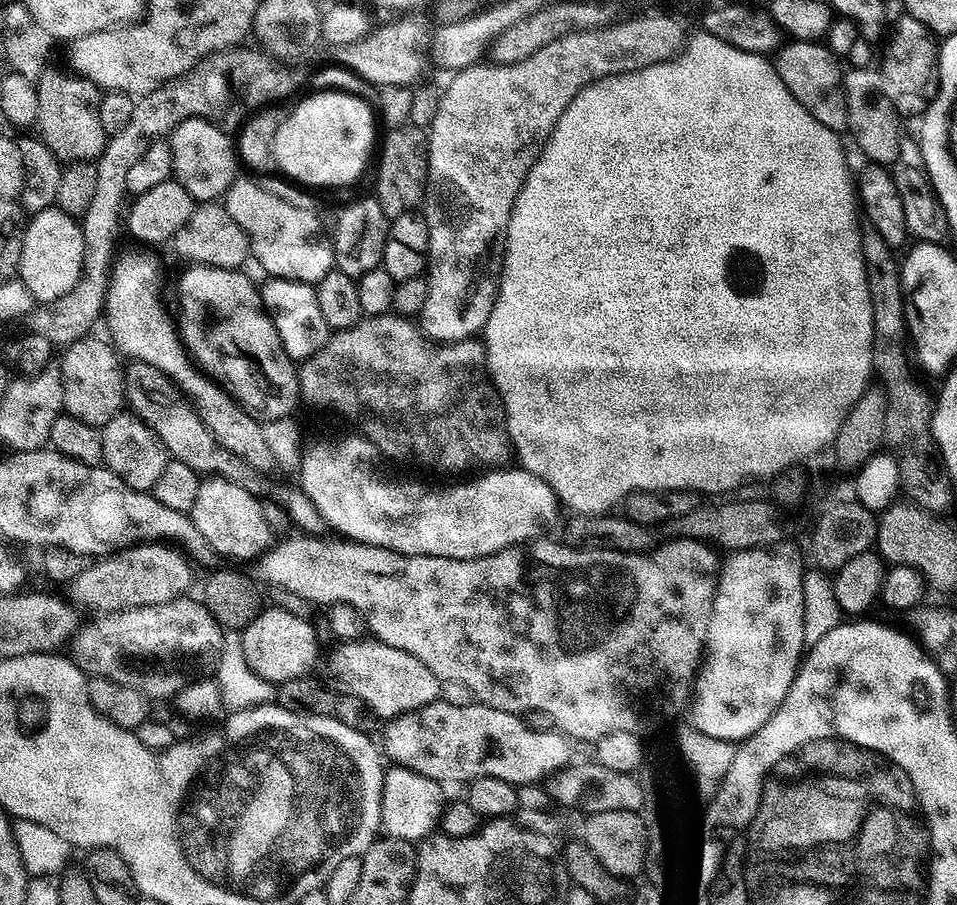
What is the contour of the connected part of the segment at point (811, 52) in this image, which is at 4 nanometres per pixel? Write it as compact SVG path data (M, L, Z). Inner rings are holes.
M793 39L775 53L774 67L786 90L790 90L790 94L794 94L794 98L798 98L798 102L802 102L802 106L806 106L806 110L822 122L822 126L840 134L847 129L848 112L844 109L842 67L835 59L839 60L832 49L821 43Z

